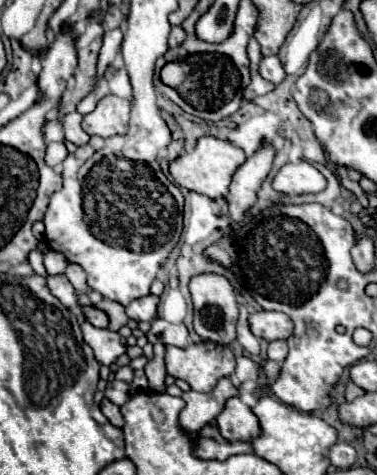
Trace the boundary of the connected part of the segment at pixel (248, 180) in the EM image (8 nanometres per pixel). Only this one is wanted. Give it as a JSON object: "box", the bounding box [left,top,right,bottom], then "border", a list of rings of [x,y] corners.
{"box":[229,145,273,223],"border":[[[263,145],[253,157],[249,157],[233,175],[229,189],[229,217],[233,223],[241,223],[249,209],[257,201],[257,191],[271,171],[273,149]]]}

